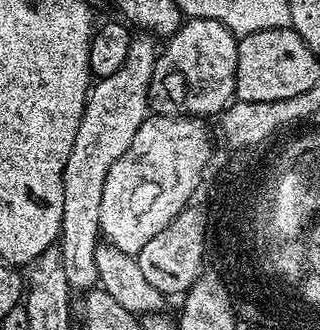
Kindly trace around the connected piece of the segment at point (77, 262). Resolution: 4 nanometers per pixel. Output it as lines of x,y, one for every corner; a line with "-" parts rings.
148,33
135,34
129,43
124,64
112,76
97,80
86,99
76,140
65,163
64,217
58,246
61,249
61,265
73,292
91,290
97,283
95,249
100,244
99,215
103,200
104,181
108,171
124,150
128,149
143,121
149,116
149,91
152,69
158,56
155,38

